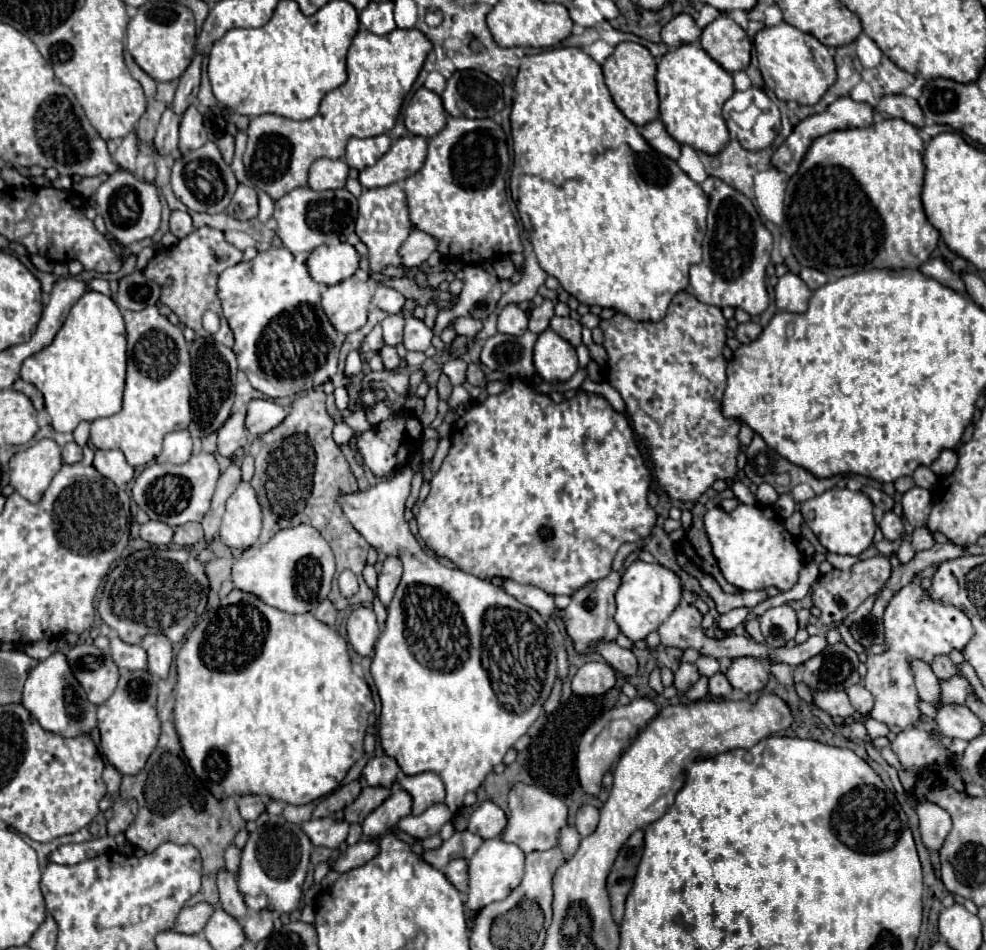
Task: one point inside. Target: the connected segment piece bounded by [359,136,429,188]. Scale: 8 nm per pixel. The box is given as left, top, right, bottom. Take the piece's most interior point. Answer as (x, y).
(407, 155)

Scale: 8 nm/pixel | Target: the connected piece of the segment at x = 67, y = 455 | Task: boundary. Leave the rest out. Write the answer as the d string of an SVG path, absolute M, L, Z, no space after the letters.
M69 442L69 444L65 444L63 446L63 450L61 450L61 454L63 454L63 462L65 464L75 464L75 462L81 462L81 446L77 446L75 442Z

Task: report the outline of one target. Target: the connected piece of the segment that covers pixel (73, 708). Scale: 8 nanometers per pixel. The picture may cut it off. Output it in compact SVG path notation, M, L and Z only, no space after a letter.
M63 652L51 654L47 660L41 660L31 672L25 682L23 690L23 702L21 702L31 716L47 730L63 738L77 738L77 736L89 736L93 728L97 726L97 708L85 698L85 692L81 690L81 684L73 680L73 672L69 670L69 664L65 662Z

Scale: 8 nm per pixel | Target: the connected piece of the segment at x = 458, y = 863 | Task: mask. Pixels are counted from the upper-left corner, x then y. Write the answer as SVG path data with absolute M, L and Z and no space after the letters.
M459 858L459 860L449 862L449 866L445 868L445 876L461 894L467 892L467 862L465 860Z

